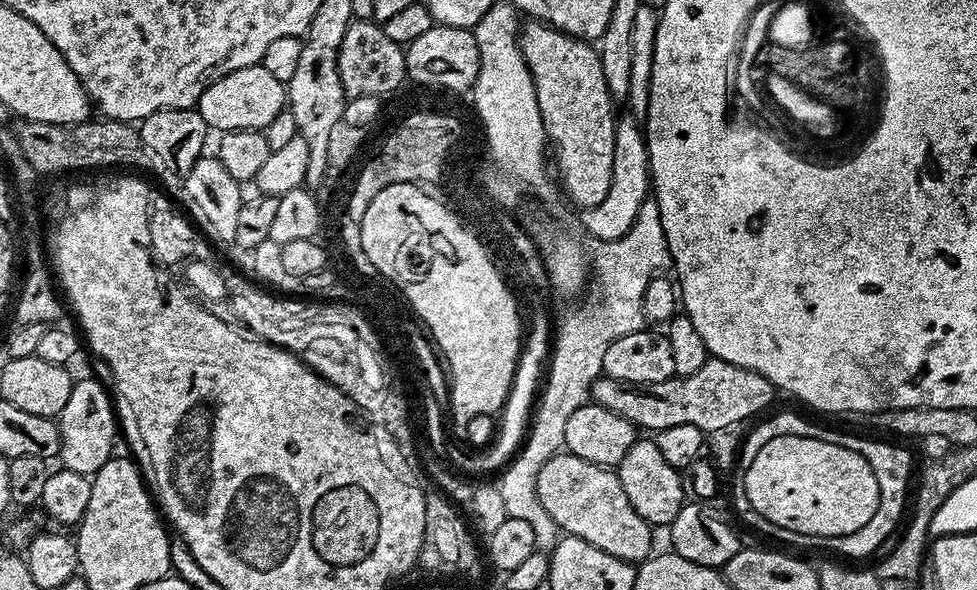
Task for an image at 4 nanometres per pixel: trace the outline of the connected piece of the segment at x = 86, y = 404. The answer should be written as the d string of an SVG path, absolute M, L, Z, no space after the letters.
M77 379L72 386L70 402L60 411L58 417L60 426L60 455L59 463L63 467L74 470L78 474L91 477L100 467L110 459L113 459L112 447L116 444L116 416L112 413L112 400L108 392L96 380Z

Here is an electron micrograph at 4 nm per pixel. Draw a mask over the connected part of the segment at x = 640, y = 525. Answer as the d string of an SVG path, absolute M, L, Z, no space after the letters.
M567 454L551 456L538 474L538 498L542 506L546 506L546 514L554 518L561 533L582 538L590 542L590 546L598 546L598 550L606 550L606 554L614 554L614 558L622 558L634 565L639 565L653 555L653 525L644 520L642 514L634 510L634 506L630 506L630 498L626 498L626 490L622 490L620 477L613 469L603 468L594 462L586 462L577 456Z

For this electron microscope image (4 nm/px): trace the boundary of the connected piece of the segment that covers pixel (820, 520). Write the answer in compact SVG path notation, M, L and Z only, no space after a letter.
M779 436L762 446L762 450L754 457L748 469L742 472L746 498L762 518L774 522L774 526L794 530L810 536L841 536L854 534L854 530L862 530L870 518L874 518L874 510L878 510L880 501L880 480L874 478L874 470L870 470L870 462L862 458L854 450L846 450L846 446L838 446L834 442L822 442L818 438Z

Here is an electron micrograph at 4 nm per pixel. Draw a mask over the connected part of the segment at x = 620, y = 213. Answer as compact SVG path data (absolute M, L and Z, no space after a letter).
M631 114L622 115L617 119L614 130L614 162L610 169L610 190L606 190L606 198L598 202L598 206L583 209L584 228L593 236L593 241L617 240L632 228L638 218L638 210L642 210L642 202L650 198L652 192L652 171L648 165L648 142L642 124Z

